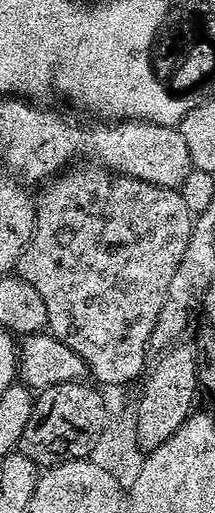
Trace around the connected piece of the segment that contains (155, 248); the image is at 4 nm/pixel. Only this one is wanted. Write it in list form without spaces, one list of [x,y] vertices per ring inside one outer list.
[[[97,167],[71,168],[49,182],[42,191],[42,198],[37,198],[36,201],[34,234],[20,259],[17,272],[28,283],[32,283],[32,287],[36,287],[36,291],[40,291],[40,296],[43,297],[44,303],[48,307],[49,332],[56,339],[60,339],[60,343],[64,343],[64,347],[72,347],[72,351],[76,351],[76,355],[80,355],[80,359],[84,359],[89,376],[95,377],[98,381],[94,381],[99,386],[110,384],[133,386],[133,381],[138,376],[139,380],[147,372],[146,353],[148,354],[150,349],[152,331],[156,331],[160,311],[164,307],[164,299],[168,299],[168,287],[172,284],[172,275],[176,275],[176,271],[184,259],[184,251],[188,251],[188,239],[194,230],[196,217],[190,213],[178,189],[161,189],[159,185],[150,185],[147,181],[122,177],[118,173],[111,173],[108,169]]]

